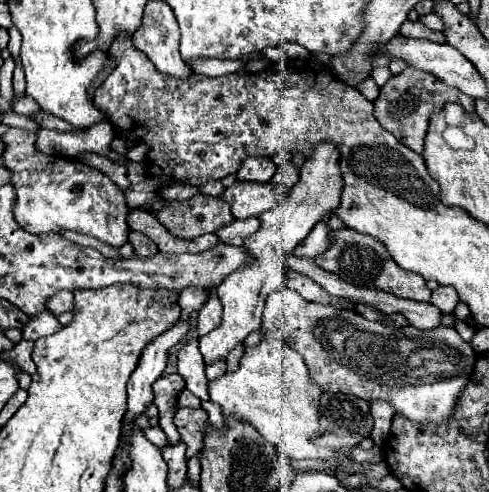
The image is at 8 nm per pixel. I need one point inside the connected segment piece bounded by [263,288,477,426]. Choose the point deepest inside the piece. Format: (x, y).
(421, 372)

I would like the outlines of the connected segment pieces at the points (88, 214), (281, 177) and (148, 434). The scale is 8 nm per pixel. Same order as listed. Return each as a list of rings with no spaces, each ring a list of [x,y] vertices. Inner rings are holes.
[[[9,128],[3,136],[1,142],[5,144],[5,150],[1,154],[3,166],[7,166],[7,170],[11,172],[11,186],[15,188],[15,220],[21,228],[25,228],[31,234],[51,234],[51,232],[59,232],[59,230],[75,230],[87,236],[95,236],[99,240],[103,240],[105,244],[119,248],[127,242],[127,222],[125,216],[129,214],[125,200],[123,200],[123,192],[117,188],[117,184],[107,178],[105,174],[101,174],[99,170],[83,164],[77,158],[65,158],[65,156],[55,154],[43,154],[41,150],[35,148],[35,140],[37,140],[37,132],[27,132],[27,130],[19,130],[19,128]]]
[[[287,164],[287,166],[279,168],[277,174],[273,176],[273,184],[277,188],[291,188],[297,180],[299,180],[299,170],[293,164]]]
[[[151,426],[151,428],[147,428],[147,430],[145,430],[145,438],[147,438],[149,442],[153,442],[157,448],[163,448],[163,446],[169,444],[165,432],[161,430],[161,426]]]

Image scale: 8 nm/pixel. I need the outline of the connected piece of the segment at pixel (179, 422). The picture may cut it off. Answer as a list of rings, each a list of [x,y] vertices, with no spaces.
[[[177,408],[175,426],[181,434],[181,440],[187,446],[187,458],[199,452],[203,444],[203,426],[207,424],[207,412],[203,408]]]

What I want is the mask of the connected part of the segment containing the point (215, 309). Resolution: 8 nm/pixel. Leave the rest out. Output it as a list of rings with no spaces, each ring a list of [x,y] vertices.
[[[211,294],[209,300],[203,304],[203,308],[199,310],[199,318],[197,318],[197,332],[199,336],[209,334],[211,330],[215,330],[221,324],[221,302],[217,298],[217,294]]]

